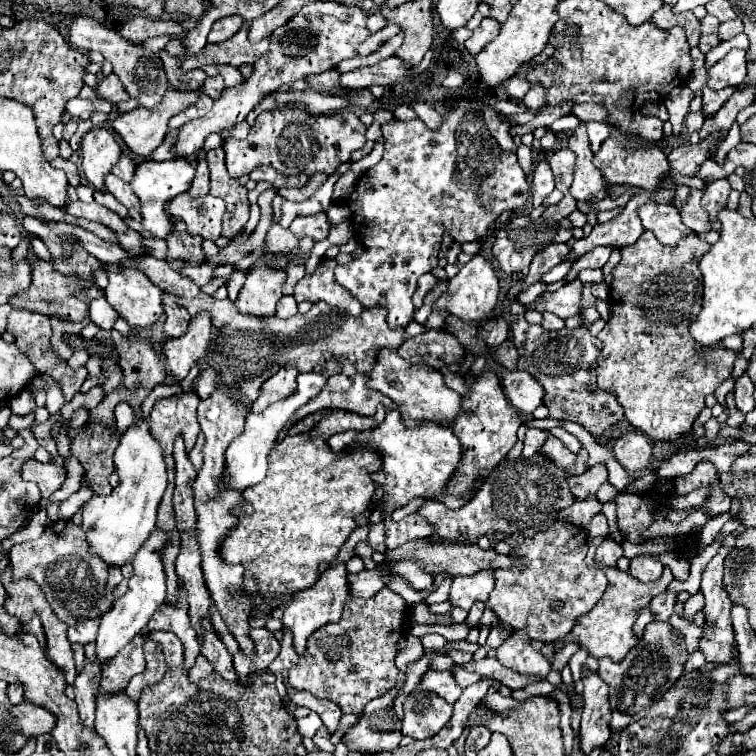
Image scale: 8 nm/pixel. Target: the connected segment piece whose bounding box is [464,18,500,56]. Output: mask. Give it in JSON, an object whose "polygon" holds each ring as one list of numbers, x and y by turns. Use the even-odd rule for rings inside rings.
{"polygon":[[484,18,484,20,480,22,480,26,474,30,472,38,464,42,464,48,466,48,472,56,476,56,488,42,492,42,492,40,498,36,498,32,500,32,500,24,498,24,496,20]]}

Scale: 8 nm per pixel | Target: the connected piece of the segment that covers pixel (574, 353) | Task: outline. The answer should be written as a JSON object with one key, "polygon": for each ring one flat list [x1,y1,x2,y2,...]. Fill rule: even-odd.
{"polygon":[[514,302,510,312,512,316,516,316,512,326,514,346,518,350,516,368,528,372,538,384,542,384,548,418,578,422,594,438,600,438,610,426,624,418,624,410,618,404,616,396,596,384,596,358,602,342,592,336,588,328,562,328,556,332,548,332,542,326,526,322,524,306,520,302]]}

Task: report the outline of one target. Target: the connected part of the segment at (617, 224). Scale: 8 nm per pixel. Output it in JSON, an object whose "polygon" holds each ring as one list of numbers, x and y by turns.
{"polygon":[[640,192,638,196,634,196,626,208,610,222,606,224,598,224,592,228,592,234,586,236,586,238,580,238,572,244,572,250,570,254,564,258,566,262,574,262,578,260,580,256,584,256,586,252,590,252,592,248,596,246,614,246,614,248,620,248,620,246,628,246,628,244,636,244,636,240,640,238,640,234,644,232,642,228,642,222,638,220,638,212,634,212,634,208,642,206,642,204,648,204,648,202,654,202,650,198,652,192]]}

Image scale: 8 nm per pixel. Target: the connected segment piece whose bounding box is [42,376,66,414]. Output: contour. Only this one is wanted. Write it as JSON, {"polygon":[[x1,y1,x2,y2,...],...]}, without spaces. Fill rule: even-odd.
{"polygon":[[42,376,42,380,48,384,48,400,46,400,46,410,50,414,58,414,60,408,64,406,66,400,62,400,62,394,58,392,58,384,54,384,54,380,50,380,50,376]]}

